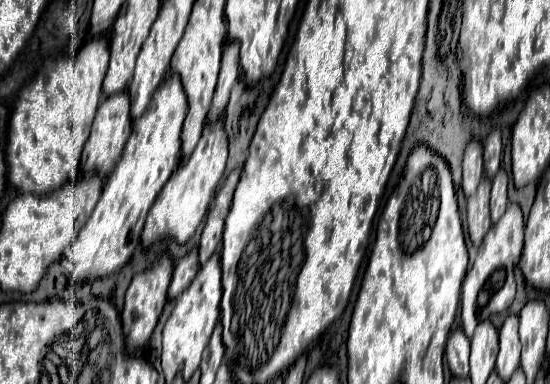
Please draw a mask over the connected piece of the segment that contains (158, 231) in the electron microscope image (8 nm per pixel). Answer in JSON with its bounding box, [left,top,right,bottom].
[142,120,228,248]

